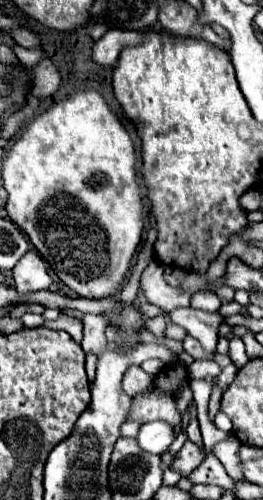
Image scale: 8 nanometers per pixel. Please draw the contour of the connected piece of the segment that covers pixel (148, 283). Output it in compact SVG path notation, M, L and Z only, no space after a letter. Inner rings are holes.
M152 260L146 270L140 276L140 292L146 296L146 300L154 306L160 306L164 312L172 312L174 308L182 308L190 304L192 294L172 288L166 284L162 276L162 264Z

